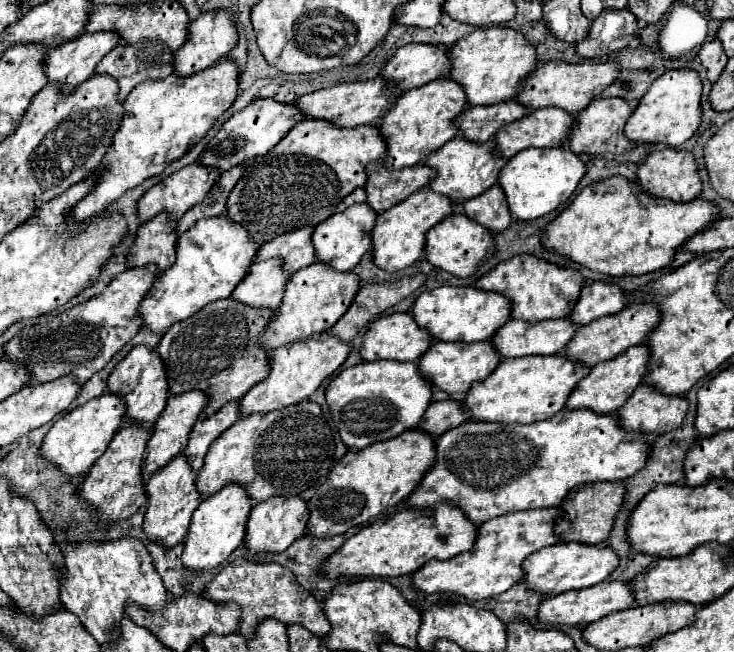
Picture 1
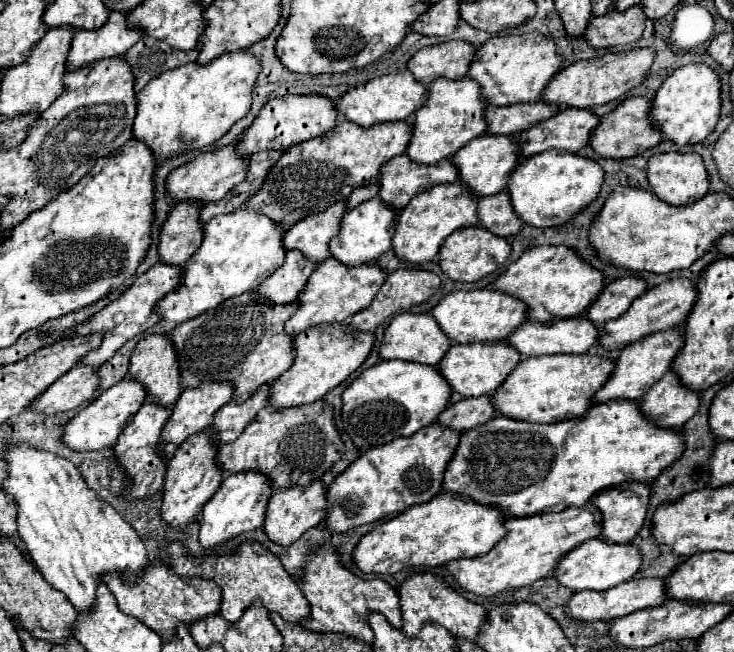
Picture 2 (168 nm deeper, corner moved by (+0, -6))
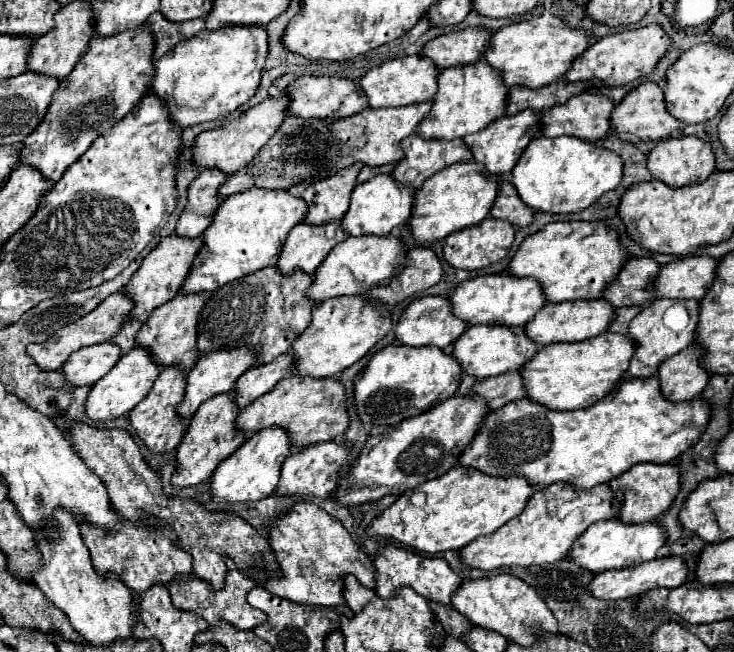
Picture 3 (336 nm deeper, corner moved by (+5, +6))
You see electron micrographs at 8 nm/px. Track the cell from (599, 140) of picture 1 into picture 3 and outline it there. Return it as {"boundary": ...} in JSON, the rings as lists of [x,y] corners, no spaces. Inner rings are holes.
{"boundary":[[[643,82],[641,86],[637,86],[631,94],[627,94],[623,98],[621,104],[615,106],[613,114],[613,130],[615,134],[625,140],[625,142],[659,142],[663,138],[669,138],[673,132],[681,132],[681,122],[677,118],[673,118],[667,108],[665,108],[665,96],[663,96],[663,88],[655,82]]]}

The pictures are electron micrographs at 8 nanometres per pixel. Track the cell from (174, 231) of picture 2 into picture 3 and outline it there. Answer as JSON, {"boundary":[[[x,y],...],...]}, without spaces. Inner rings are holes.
{"boundary":[[[217,168],[201,170],[201,174],[189,188],[189,204],[177,222],[175,234],[197,238],[207,230],[221,204],[219,186],[227,178],[229,176],[225,176],[225,172],[217,172]]]}

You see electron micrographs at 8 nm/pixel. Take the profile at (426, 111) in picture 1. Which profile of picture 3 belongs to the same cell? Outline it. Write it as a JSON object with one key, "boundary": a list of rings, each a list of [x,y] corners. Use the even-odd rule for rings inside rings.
{"boundary":[[[481,58],[475,64],[441,70],[437,80],[439,80],[439,90],[433,98],[433,108],[417,128],[421,136],[445,138],[445,140],[463,138],[467,134],[483,130],[485,126],[489,126],[491,122],[495,122],[505,114],[509,88],[505,86],[501,72],[489,66],[485,58]]]}

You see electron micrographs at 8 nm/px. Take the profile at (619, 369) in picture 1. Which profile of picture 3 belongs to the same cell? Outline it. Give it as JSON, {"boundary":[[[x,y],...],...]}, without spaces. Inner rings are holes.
{"boundary":[[[657,298],[653,300],[649,306],[645,306],[645,310],[641,310],[629,324],[629,336],[635,342],[635,354],[631,358],[629,370],[625,374],[625,378],[649,378],[653,376],[653,372],[657,374],[661,362],[665,362],[667,358],[675,356],[677,352],[681,352],[683,348],[687,348],[689,344],[695,342],[695,330],[697,330],[697,322],[699,322],[699,302],[697,300],[683,300],[683,306],[689,312],[689,326],[681,332],[673,332],[663,324],[663,312],[673,304],[673,300],[667,298]]]}

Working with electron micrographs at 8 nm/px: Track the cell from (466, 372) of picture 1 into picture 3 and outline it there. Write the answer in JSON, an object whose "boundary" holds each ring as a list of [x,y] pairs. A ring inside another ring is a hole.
{"boundary":[[[469,326],[469,330],[465,330],[453,346],[453,356],[459,360],[463,370],[475,378],[515,372],[537,354],[537,344],[533,344],[533,340],[529,340],[525,330],[519,326]]]}

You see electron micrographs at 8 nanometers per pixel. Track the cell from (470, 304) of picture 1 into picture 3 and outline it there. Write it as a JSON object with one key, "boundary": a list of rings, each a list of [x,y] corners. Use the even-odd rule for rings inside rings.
{"boundary":[[[485,274],[469,278],[459,284],[451,296],[453,312],[457,312],[457,316],[467,324],[525,326],[545,306],[545,302],[545,292],[535,278],[517,278],[511,274]]]}

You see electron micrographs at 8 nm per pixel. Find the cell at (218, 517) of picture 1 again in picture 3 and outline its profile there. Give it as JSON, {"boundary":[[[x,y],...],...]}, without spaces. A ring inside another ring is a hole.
{"boundary":[[[273,426],[251,434],[233,456],[229,456],[217,466],[211,482],[213,500],[215,502],[257,502],[269,496],[277,488],[279,470],[291,452],[293,452],[293,446],[285,428]]]}

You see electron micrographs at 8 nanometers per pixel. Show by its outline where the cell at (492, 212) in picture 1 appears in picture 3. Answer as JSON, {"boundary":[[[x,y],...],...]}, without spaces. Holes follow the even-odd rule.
{"boundary":[[[501,182],[499,188],[499,196],[491,208],[491,216],[499,218],[499,220],[507,220],[511,222],[515,228],[521,226],[529,226],[533,222],[535,210],[529,208],[519,196],[517,190],[513,188],[513,184],[509,182]]]}

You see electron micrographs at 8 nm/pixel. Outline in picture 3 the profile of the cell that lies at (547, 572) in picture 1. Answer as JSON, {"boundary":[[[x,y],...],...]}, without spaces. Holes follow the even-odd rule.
{"boundary":[[[611,518],[611,520],[601,520],[597,524],[591,524],[583,532],[583,536],[579,540],[575,540],[569,556],[579,566],[599,574],[605,570],[627,568],[627,566],[635,566],[635,564],[657,558],[657,552],[665,544],[665,540],[667,540],[667,534],[661,524],[655,524],[655,522],[627,524],[627,522],[621,522],[619,518]]]}

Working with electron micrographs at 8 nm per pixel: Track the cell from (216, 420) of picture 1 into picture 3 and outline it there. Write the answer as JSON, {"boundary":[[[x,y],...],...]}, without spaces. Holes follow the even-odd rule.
{"boundary":[[[289,352],[285,356],[279,356],[271,364],[259,364],[259,366],[249,368],[243,376],[239,376],[239,380],[235,384],[237,406],[245,408],[255,398],[273,390],[273,386],[279,380],[289,378],[291,374],[293,374],[293,356],[289,356]]]}

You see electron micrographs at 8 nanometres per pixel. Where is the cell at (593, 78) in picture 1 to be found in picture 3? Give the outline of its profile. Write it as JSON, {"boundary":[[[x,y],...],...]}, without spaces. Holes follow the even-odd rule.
{"boundary":[[[649,24],[637,30],[623,30],[609,34],[601,40],[597,40],[593,46],[587,48],[585,54],[581,54],[575,62],[573,68],[565,74],[569,82],[587,82],[587,80],[601,80],[607,86],[621,86],[629,84],[637,78],[645,78],[651,74],[657,66],[657,62],[669,52],[671,48],[671,38],[663,30],[661,24]]]}

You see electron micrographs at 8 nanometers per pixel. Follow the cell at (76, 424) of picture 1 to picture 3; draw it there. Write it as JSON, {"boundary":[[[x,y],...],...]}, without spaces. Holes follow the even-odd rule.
{"boundary":[[[135,346],[133,352],[127,352],[125,356],[121,356],[121,360],[91,388],[89,398],[85,402],[87,416],[95,422],[103,422],[103,420],[117,418],[121,414],[131,412],[135,404],[147,396],[159,372],[161,372],[161,366],[153,360],[149,350],[145,350],[143,346]]]}

